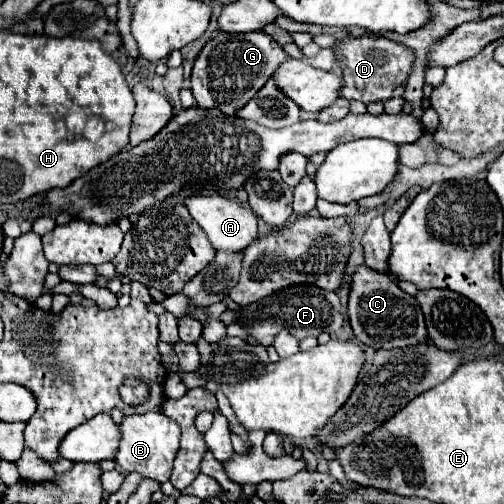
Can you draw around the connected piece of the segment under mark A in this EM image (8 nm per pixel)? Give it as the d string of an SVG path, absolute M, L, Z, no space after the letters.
M212 192L212 194L194 194L186 198L186 206L190 210L190 214L194 216L194 220L200 224L200 228L206 232L210 244L216 250L230 250L230 252L242 252L246 250L256 238L256 214L242 206L238 200L222 196L220 192Z

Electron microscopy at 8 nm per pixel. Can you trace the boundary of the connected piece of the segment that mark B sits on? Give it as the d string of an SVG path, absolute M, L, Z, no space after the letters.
M146 412L146 414L134 414L134 416L124 416L122 424L118 426L122 432L118 452L114 456L116 464L124 472L140 472L142 476L156 480L156 482L166 482L172 472L172 462L178 452L180 444L180 428L160 412Z

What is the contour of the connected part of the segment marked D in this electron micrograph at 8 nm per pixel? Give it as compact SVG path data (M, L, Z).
M370 32L362 36L346 36L332 50L336 52L336 62L342 68L344 84L340 88L340 96L348 100L360 100L364 104L390 100L394 88L402 86L408 80L408 74L416 60L416 54L412 54L408 46Z

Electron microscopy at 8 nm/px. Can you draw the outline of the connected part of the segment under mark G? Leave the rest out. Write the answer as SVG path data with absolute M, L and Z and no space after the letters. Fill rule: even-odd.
M224 32L212 36L198 54L192 68L192 94L198 108L216 108L226 116L234 116L274 74L274 70L288 58L272 36L264 32L246 32L228 36Z

